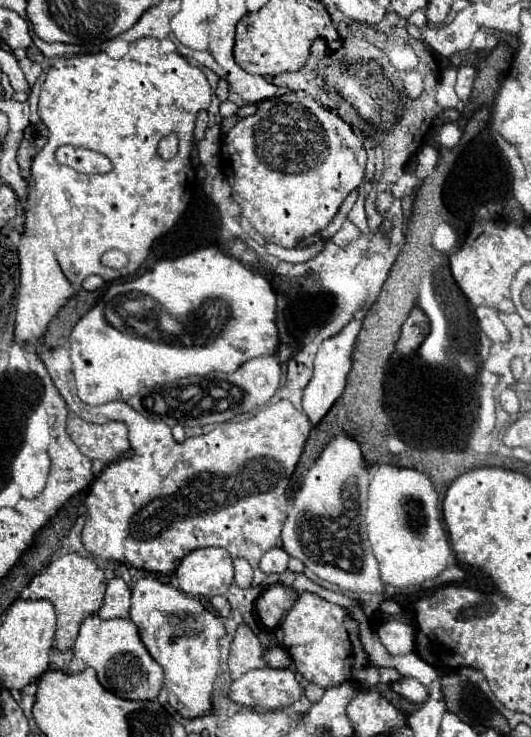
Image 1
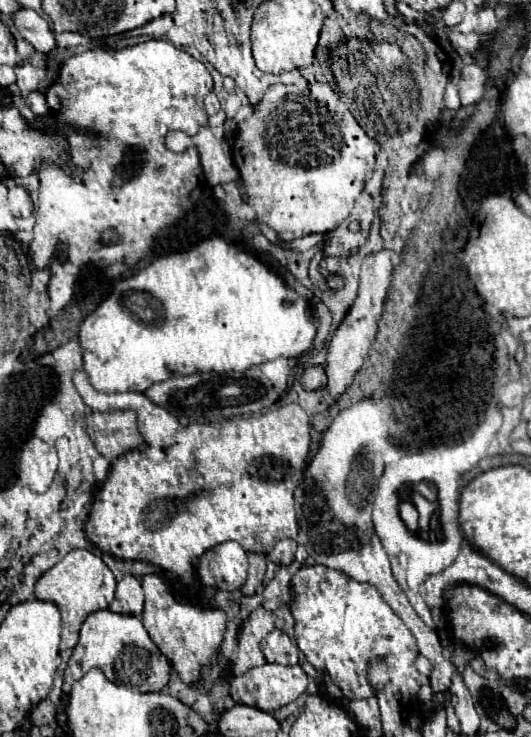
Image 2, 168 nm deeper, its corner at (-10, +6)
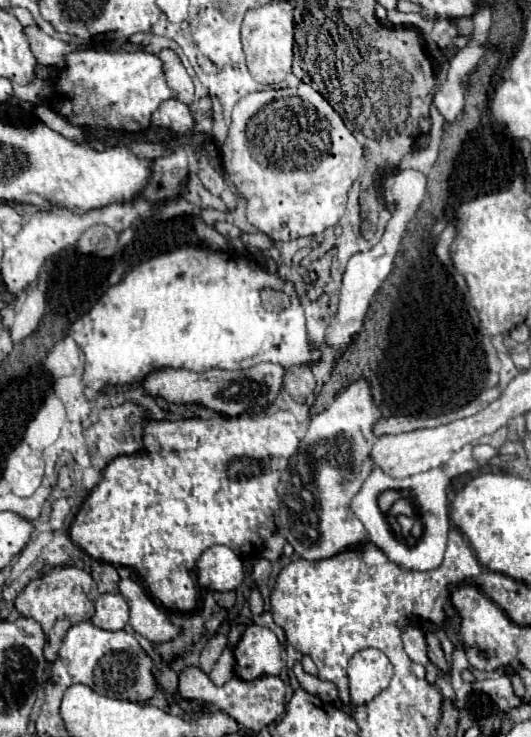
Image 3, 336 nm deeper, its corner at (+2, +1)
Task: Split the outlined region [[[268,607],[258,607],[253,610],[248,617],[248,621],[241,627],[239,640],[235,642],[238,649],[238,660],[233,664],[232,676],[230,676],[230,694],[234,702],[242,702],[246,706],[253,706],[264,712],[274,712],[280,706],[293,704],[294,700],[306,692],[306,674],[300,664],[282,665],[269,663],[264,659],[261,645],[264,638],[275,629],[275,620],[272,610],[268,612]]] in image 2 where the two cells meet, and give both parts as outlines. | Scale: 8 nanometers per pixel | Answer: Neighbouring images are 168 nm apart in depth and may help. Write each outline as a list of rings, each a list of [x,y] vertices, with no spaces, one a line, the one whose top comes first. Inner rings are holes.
[[[263,606],[253,610],[248,617],[248,621],[241,627],[239,640],[235,642],[235,646],[238,649],[238,660],[233,664],[232,675],[240,676],[240,674],[244,674],[247,670],[251,670],[251,668],[255,666],[262,666],[262,664],[267,662],[262,654],[261,645],[264,638],[267,638],[268,634],[275,629],[274,614],[272,610],[268,612],[268,610],[266,610],[267,608],[268,607]]]
[[[265,662],[262,666],[255,666],[251,670],[247,670],[240,676],[230,676],[230,694],[234,702],[242,702],[246,706],[253,706],[258,710],[264,710],[264,712],[274,712],[276,708],[280,706],[286,706],[286,704],[293,704],[294,700],[306,692],[306,674],[300,664],[296,665],[282,665],[276,663]]]

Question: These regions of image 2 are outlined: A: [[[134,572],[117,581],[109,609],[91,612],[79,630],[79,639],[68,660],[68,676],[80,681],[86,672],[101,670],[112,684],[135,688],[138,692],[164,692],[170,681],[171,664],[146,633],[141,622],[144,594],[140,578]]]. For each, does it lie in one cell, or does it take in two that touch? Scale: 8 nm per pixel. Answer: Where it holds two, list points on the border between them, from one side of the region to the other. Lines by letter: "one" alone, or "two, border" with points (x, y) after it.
A: two, border (108, 609), (116, 613), (129, 613), (139, 618)

